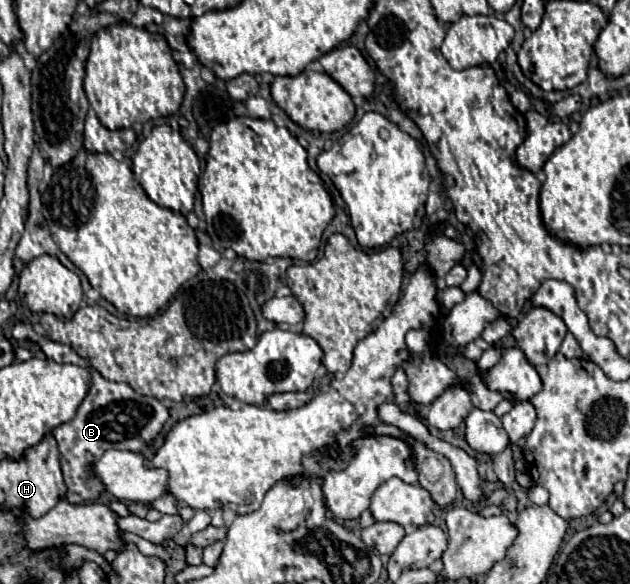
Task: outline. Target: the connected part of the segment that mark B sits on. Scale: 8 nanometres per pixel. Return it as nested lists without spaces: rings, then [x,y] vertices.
[[[90,370],[90,392],[78,406],[76,418],[52,432],[58,444],[60,466],[68,488],[62,500],[70,504],[86,504],[98,500],[106,492],[104,484],[94,474],[94,464],[102,458],[102,454],[110,448],[144,452],[162,432],[168,418],[170,410],[158,398],[136,394],[128,384],[110,382],[96,370]]]

